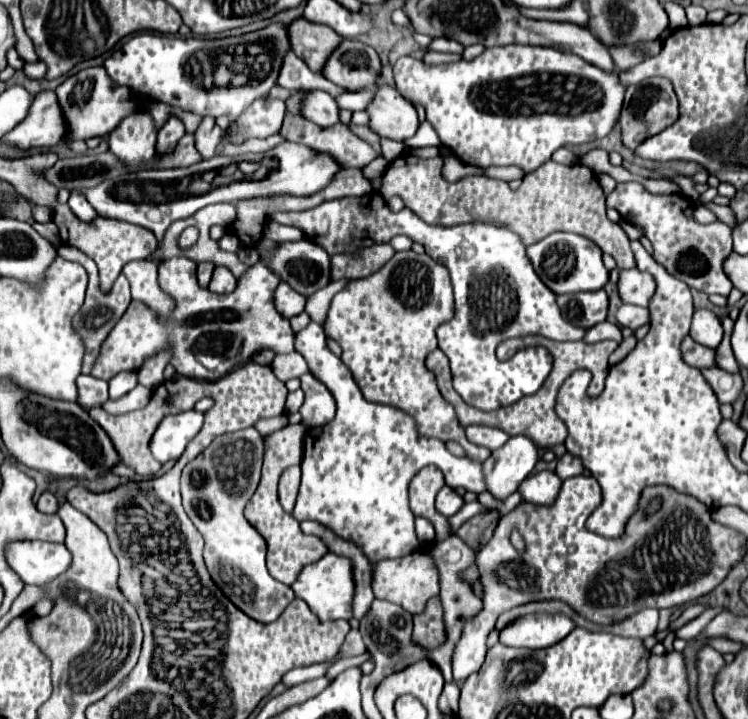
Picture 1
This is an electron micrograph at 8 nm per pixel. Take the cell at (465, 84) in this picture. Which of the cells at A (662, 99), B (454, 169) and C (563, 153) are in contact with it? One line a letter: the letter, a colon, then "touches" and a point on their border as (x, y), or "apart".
A: touches (621, 106)
B: touches (467, 162)
C: touches (558, 148)

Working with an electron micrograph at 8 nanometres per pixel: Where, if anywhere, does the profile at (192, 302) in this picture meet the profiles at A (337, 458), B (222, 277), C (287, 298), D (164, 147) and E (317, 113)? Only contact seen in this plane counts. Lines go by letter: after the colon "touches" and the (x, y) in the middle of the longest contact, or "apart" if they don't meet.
A: touches (294, 342)
B: touches (223, 293)
C: touches (276, 307)
D: apart
E: apart

